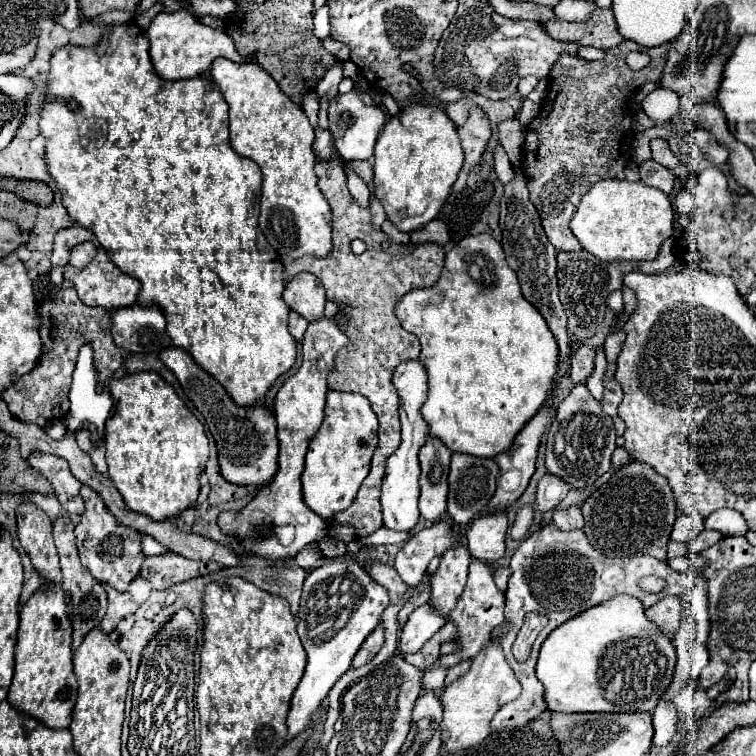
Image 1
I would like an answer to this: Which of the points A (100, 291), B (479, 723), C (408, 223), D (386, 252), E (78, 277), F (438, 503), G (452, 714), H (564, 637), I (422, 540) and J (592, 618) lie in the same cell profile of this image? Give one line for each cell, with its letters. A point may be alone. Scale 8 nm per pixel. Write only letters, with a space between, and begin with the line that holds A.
A E
B G
C
D
F
H J
I

